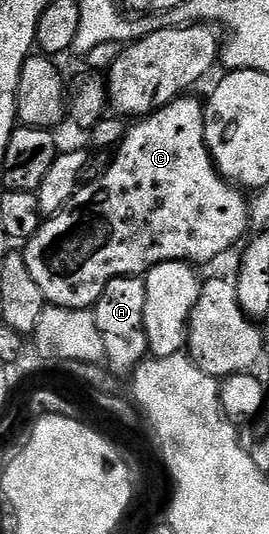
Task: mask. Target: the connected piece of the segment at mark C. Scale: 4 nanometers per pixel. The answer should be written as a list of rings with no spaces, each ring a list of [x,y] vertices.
[[[184,95],[177,98],[176,101],[170,101],[168,105],[159,106],[154,113],[148,113],[146,117],[136,120],[128,128],[126,135],[114,150],[113,156],[115,158],[112,159],[111,166],[100,177],[93,178],[91,182],[88,180],[86,183],[80,184],[79,188],[75,190],[75,194],[69,199],[69,203],[65,207],[61,207],[61,211],[57,211],[57,215],[46,218],[40,224],[30,241],[26,242],[25,256],[29,273],[33,277],[33,282],[37,283],[39,291],[43,293],[44,302],[62,309],[91,309],[97,303],[97,299],[101,299],[101,291],[105,291],[105,287],[113,279],[146,275],[153,267],[170,261],[186,261],[192,267],[207,265],[210,261],[217,260],[222,253],[229,252],[239,240],[242,242],[248,236],[248,198],[215,170],[215,164],[211,161],[205,143],[204,112],[205,105],[202,100],[198,101],[195,95]]]

